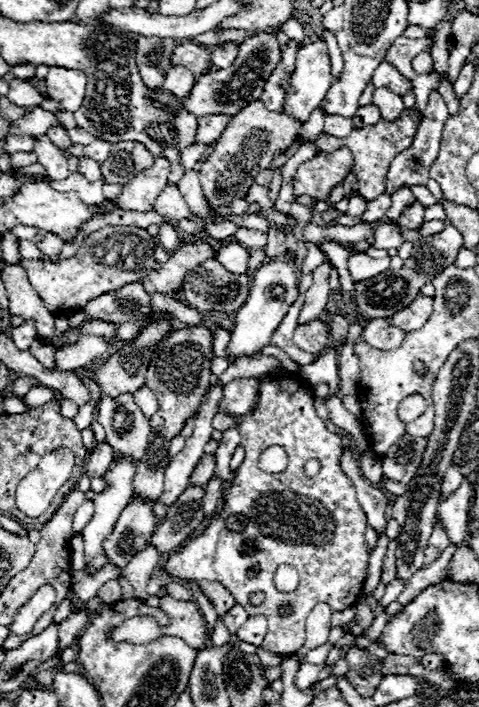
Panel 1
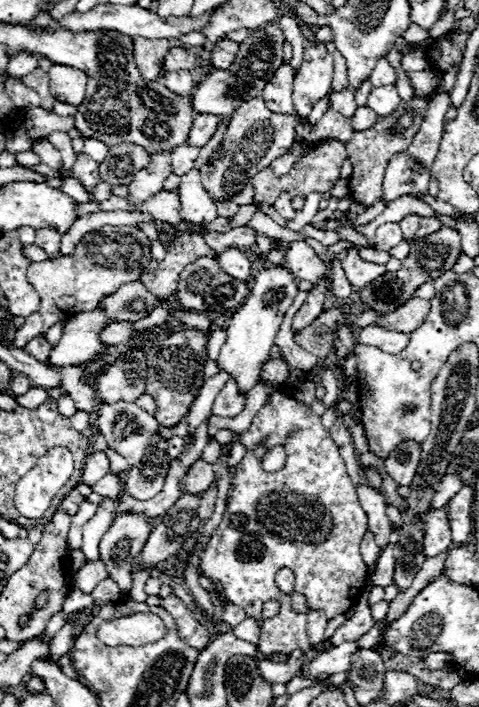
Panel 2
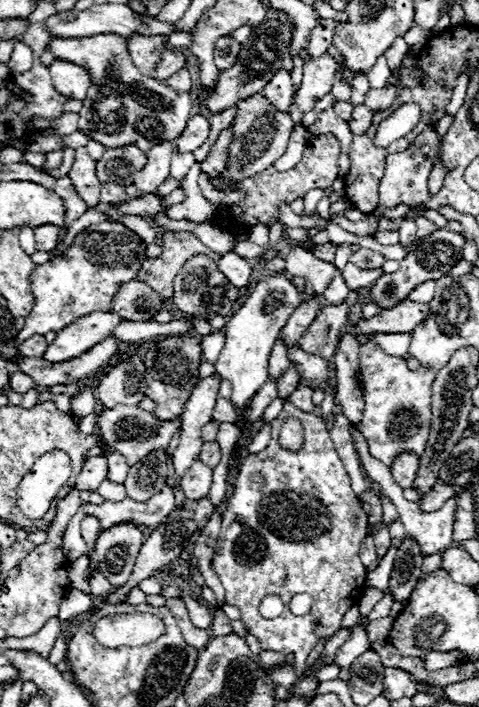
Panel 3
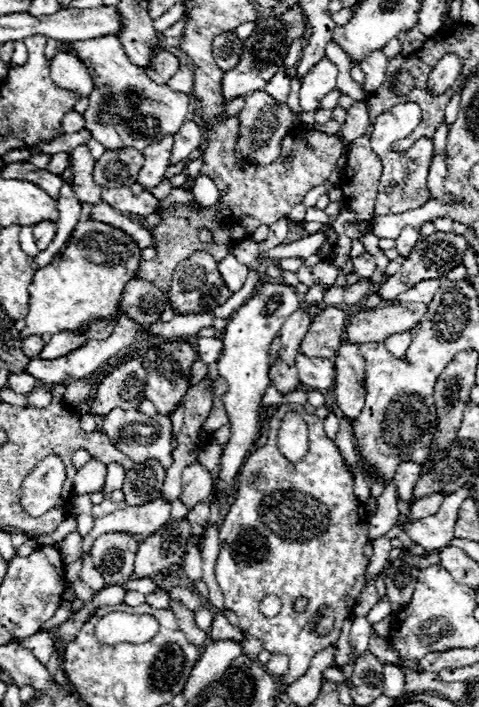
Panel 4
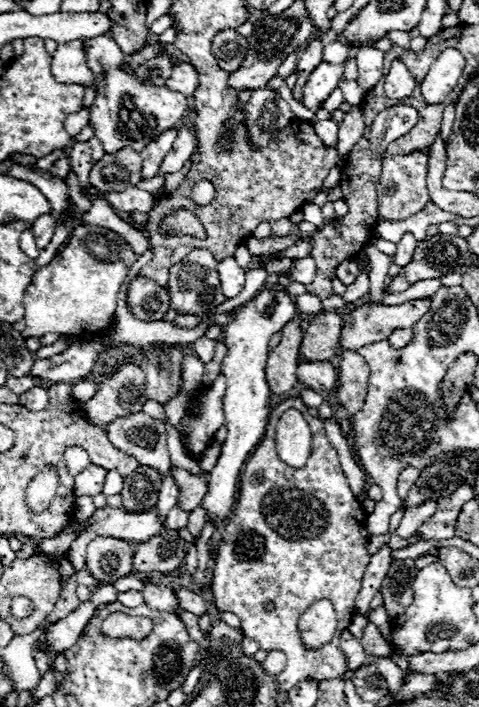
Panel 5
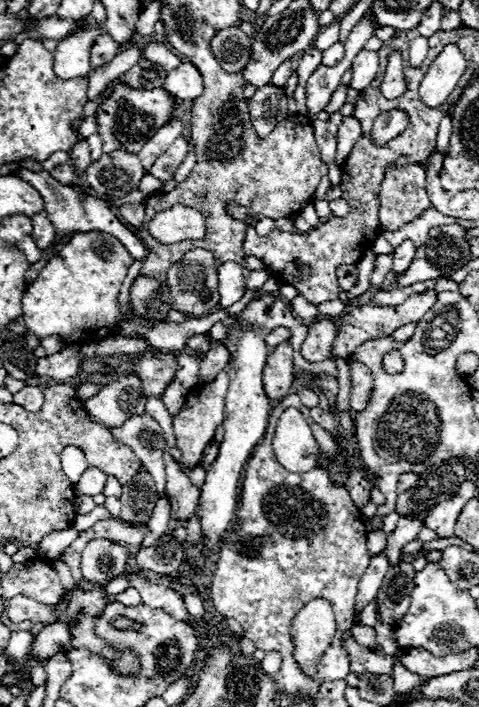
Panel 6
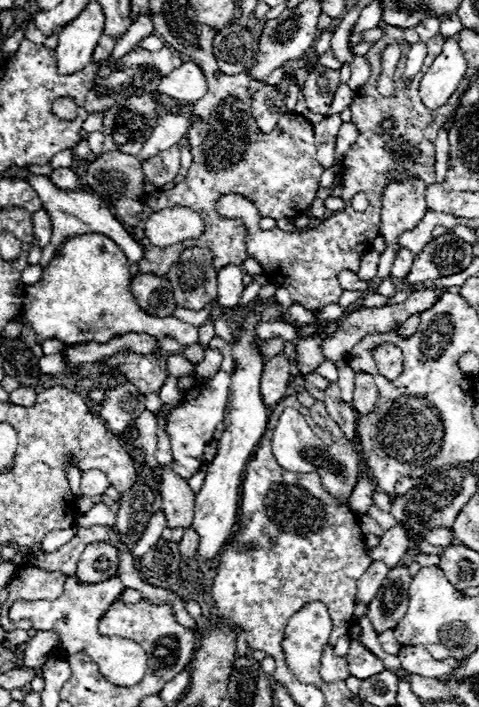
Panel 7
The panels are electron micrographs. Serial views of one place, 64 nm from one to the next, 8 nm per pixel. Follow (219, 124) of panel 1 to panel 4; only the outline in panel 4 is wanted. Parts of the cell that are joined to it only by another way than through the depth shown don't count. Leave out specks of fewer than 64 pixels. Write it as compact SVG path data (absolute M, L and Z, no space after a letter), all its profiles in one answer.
M188 120L180 126L180 132L174 134L174 150L172 150L172 164L178 164L180 160L188 158L190 152L194 152L204 142L204 130L198 124L198 120Z

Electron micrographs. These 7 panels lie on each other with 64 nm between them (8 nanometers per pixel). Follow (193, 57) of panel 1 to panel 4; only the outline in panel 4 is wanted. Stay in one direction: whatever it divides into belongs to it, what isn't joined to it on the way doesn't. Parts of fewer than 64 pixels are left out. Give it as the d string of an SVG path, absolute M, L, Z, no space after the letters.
M162 50L154 60L152 64L148 64L148 68L144 68L144 74L156 82L156 84L166 84L166 80L170 76L174 76L174 72L178 70L178 58L166 50Z

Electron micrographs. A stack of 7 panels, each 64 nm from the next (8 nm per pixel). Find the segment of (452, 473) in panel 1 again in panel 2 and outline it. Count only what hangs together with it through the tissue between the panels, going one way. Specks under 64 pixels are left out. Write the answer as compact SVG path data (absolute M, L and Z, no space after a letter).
M444 476L442 478L442 482L440 482L440 488L438 488L438 492L436 492L436 496L432 498L432 504L430 504L430 508L432 510L440 510L440 508L444 508L446 504L448 504L448 500L452 498L452 496L456 496L456 492L462 488L462 482L460 482L460 478L458 476Z

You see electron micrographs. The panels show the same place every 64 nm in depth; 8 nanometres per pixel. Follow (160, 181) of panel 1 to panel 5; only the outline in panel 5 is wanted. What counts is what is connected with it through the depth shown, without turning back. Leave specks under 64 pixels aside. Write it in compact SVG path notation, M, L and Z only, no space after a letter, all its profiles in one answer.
M170 128L168 132L162 132L156 140L146 144L146 148L140 152L144 164L142 164L142 178L154 178L160 168L160 160L168 154L176 140L178 128Z

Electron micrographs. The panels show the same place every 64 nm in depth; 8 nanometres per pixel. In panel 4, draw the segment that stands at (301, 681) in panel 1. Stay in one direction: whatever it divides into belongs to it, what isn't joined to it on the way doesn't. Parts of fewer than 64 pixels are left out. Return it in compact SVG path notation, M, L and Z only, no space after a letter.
M354 618L352 630L350 630L350 642L354 644L354 650L358 654L364 654L368 648L368 634L370 634L370 622L366 618Z

